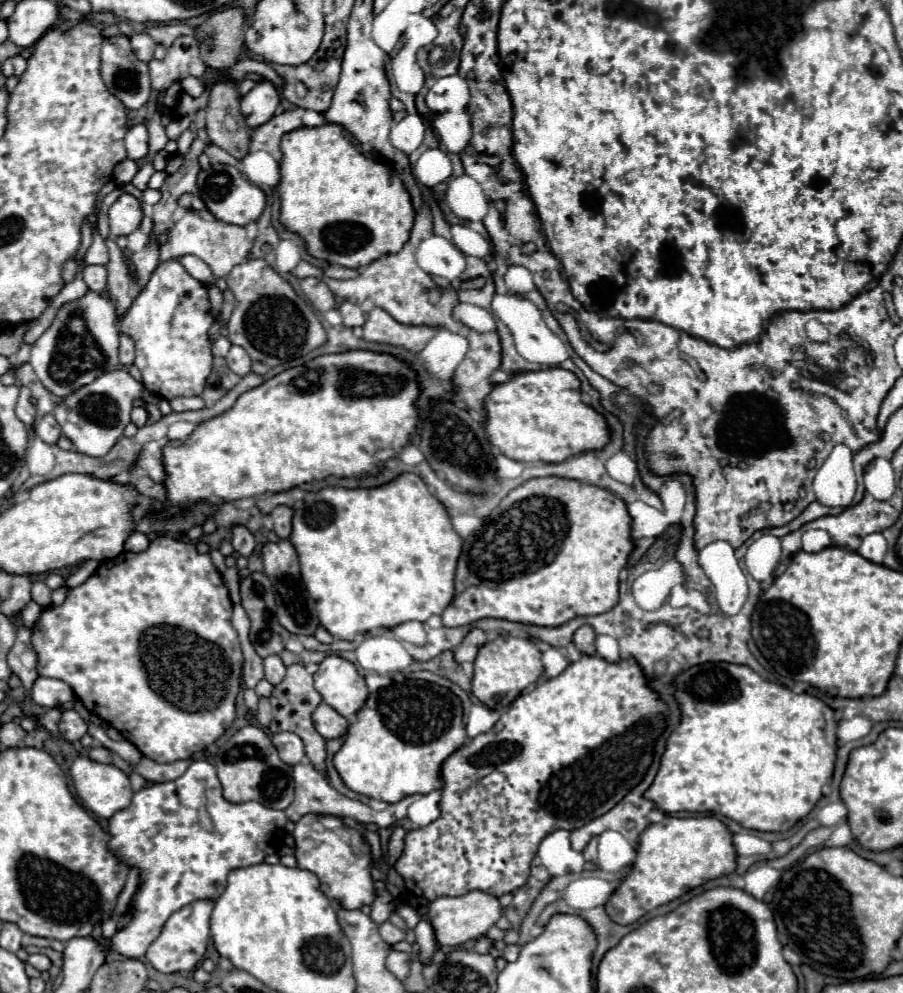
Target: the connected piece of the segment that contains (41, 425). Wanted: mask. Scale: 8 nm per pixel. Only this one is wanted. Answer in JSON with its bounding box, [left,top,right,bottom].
[36,415,62,445]

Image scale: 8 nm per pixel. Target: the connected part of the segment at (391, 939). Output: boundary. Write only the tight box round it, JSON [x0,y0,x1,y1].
[380,923,406,945]

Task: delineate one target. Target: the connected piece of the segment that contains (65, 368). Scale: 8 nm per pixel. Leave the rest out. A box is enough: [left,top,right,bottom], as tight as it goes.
[30,289,120,397]

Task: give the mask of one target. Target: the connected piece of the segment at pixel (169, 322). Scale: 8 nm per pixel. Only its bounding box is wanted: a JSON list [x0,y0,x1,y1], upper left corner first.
[120,261,212,399]

